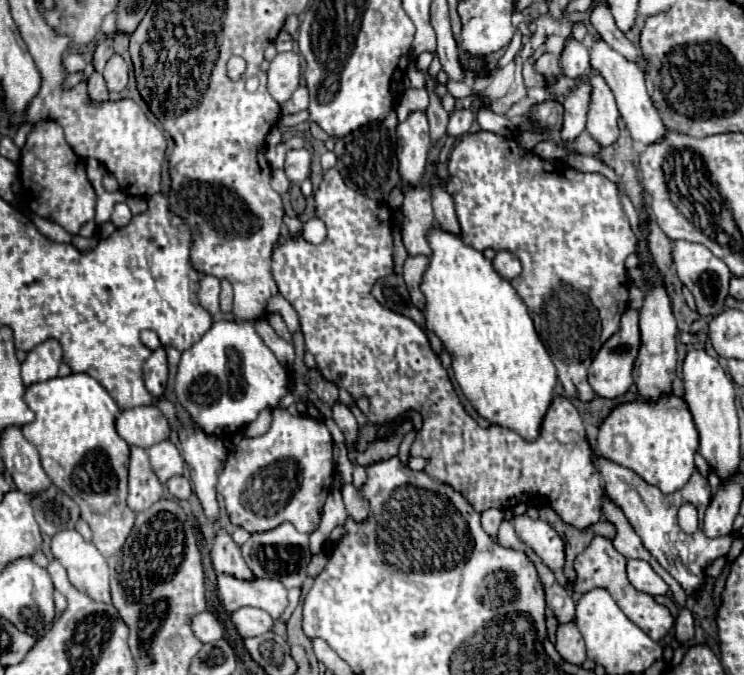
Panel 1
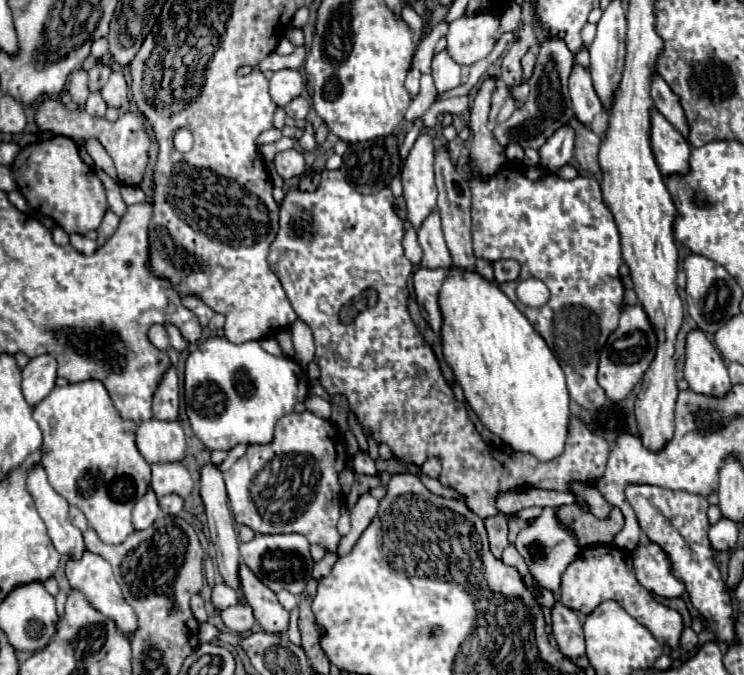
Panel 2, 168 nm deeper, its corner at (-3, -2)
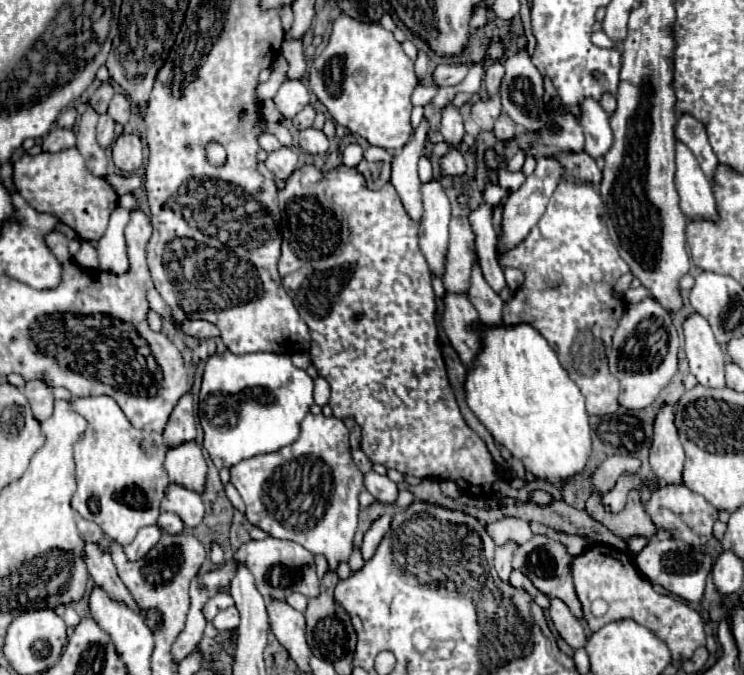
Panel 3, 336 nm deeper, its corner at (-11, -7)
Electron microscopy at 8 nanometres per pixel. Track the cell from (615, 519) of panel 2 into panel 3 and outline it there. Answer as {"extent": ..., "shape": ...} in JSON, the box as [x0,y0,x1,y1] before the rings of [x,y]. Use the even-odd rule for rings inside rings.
{"extent":[585,491,657,539],"shape":[[[631,491],[629,493],[629,499],[627,499],[627,505],[621,513],[607,513],[599,501],[599,495],[593,493],[589,499],[587,499],[587,505],[585,505],[585,511],[599,523],[603,523],[609,531],[613,531],[617,537],[621,539],[629,539],[633,535],[647,535],[651,537],[657,529],[655,525],[651,523],[651,519],[647,517],[647,513],[643,511],[643,505],[641,505],[641,497],[639,497],[639,491]]]}

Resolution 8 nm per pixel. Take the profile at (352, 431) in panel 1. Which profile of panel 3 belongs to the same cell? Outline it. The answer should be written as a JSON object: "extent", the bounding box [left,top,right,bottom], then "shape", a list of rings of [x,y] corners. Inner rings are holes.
{"extent":[365,471,397,503],"shape":[[[369,471],[365,473],[365,489],[381,503],[393,503],[395,497],[397,497],[397,485],[385,477],[385,475],[379,475],[375,471]]]}

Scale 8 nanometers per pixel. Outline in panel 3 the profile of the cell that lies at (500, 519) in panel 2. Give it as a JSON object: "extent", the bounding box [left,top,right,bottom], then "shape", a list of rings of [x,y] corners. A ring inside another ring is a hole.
{"extent":[495,541,517,581],"shape":[[[507,541],[505,545],[501,545],[501,547],[497,547],[497,551],[495,551],[495,569],[497,569],[497,573],[499,573],[499,577],[503,579],[503,581],[507,581],[509,579],[509,573],[511,573],[511,561],[513,561],[513,555],[515,555],[515,551],[517,551],[517,543],[515,541]]]}

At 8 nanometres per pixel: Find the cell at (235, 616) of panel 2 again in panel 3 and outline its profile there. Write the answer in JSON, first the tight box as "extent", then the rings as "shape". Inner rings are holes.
{"extent":[213,607,239,631],"shape":[[[229,607],[225,611],[221,611],[215,619],[213,619],[213,625],[219,629],[219,631],[235,631],[239,627],[239,613],[235,607]]]}

